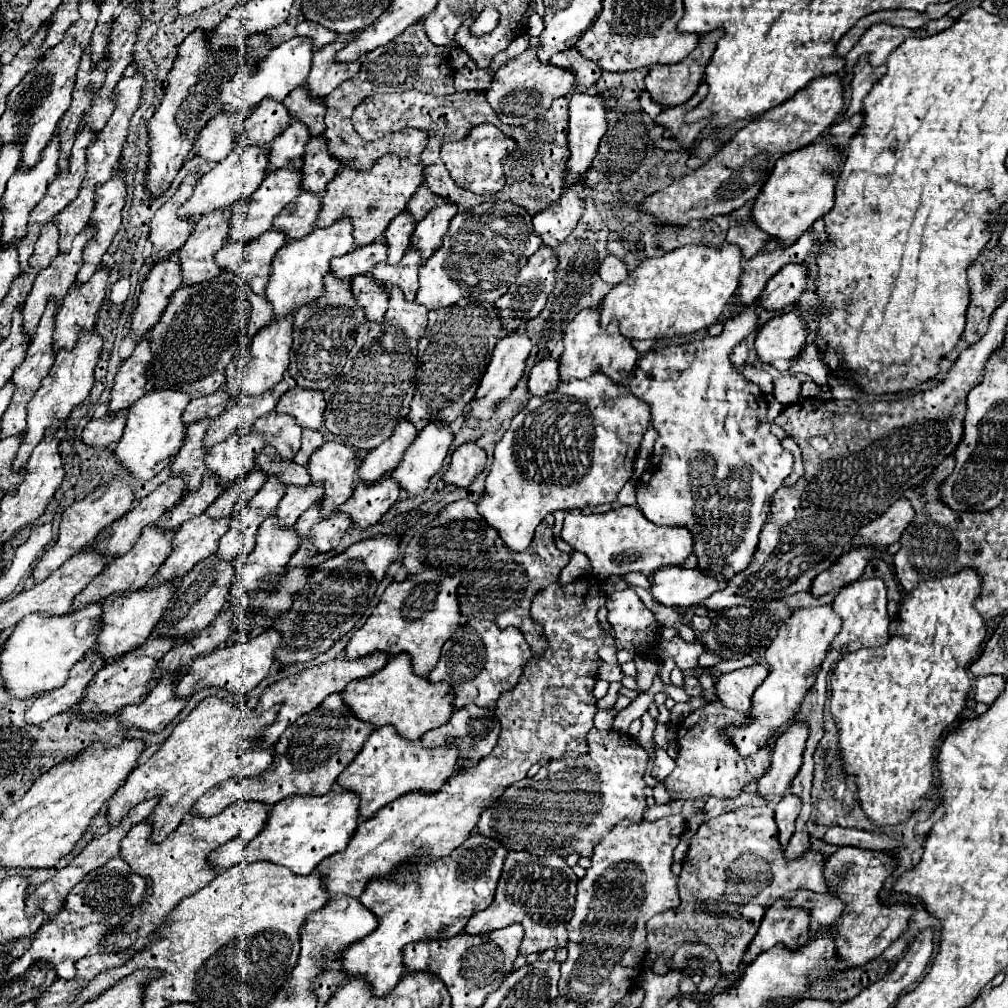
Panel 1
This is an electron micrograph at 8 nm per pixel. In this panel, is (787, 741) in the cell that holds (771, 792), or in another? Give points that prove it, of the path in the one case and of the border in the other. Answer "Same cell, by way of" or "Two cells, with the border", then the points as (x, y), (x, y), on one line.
Same cell, by way of (770, 790), (779, 757)

